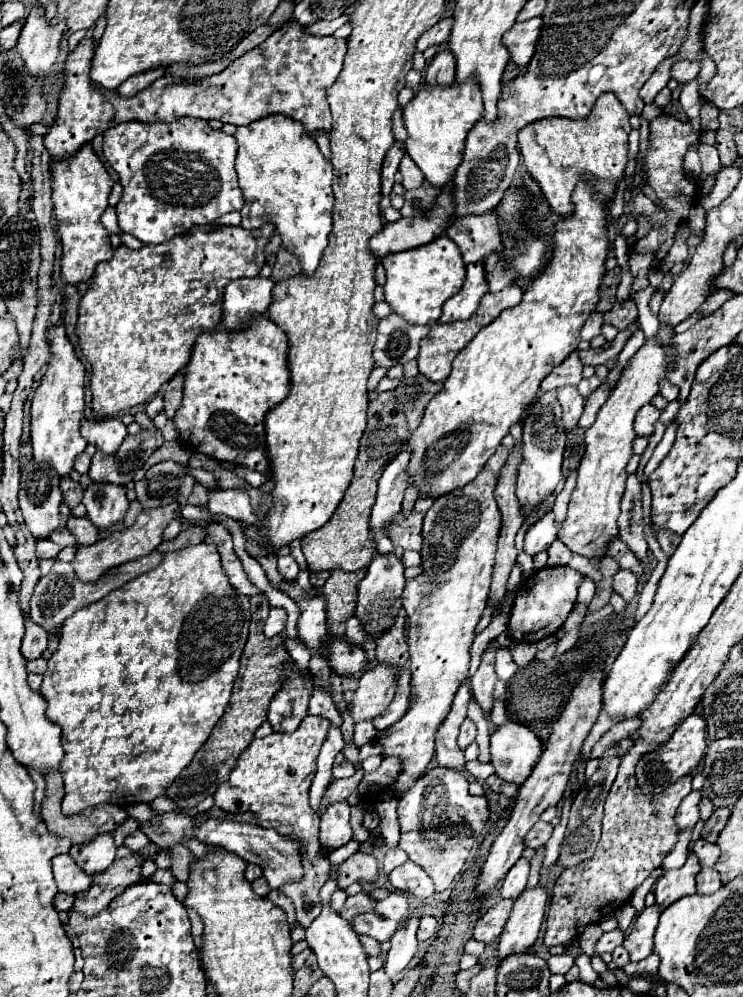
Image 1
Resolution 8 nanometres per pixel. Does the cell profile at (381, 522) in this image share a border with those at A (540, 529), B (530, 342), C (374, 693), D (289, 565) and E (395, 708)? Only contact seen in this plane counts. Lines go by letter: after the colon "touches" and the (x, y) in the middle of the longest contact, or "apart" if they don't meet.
A: apart
B: touches (407, 463)
C: apart
D: apart
E: apart

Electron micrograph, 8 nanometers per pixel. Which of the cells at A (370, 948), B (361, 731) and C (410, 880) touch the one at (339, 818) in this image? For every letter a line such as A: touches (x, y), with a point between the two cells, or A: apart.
A: apart
B: apart
C: apart

